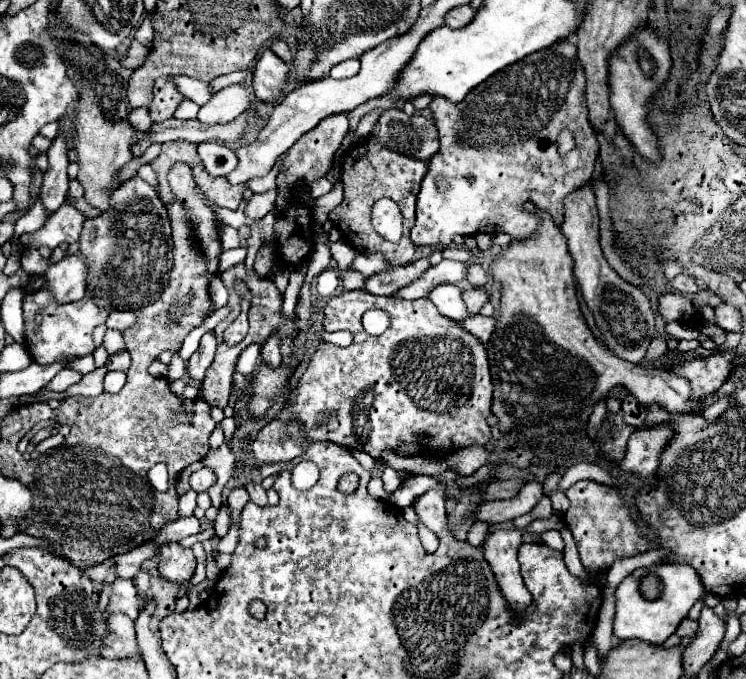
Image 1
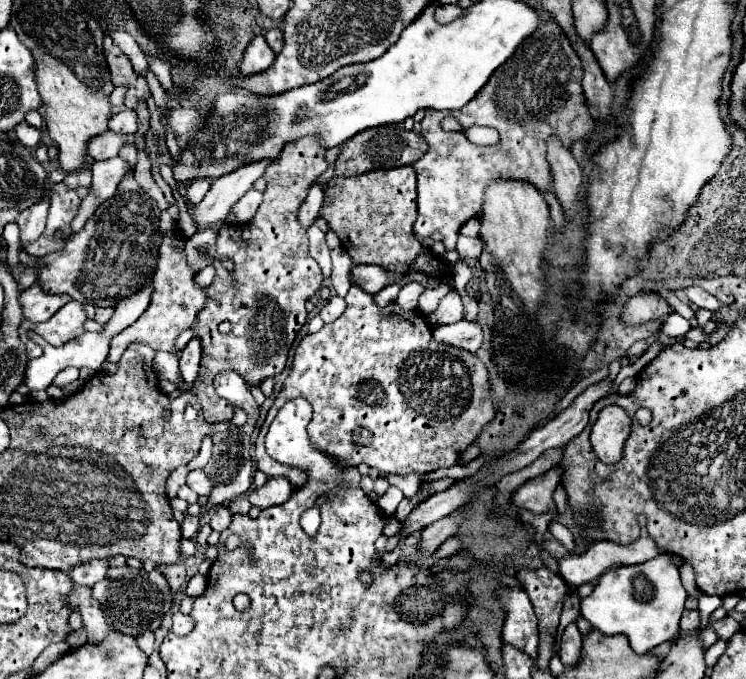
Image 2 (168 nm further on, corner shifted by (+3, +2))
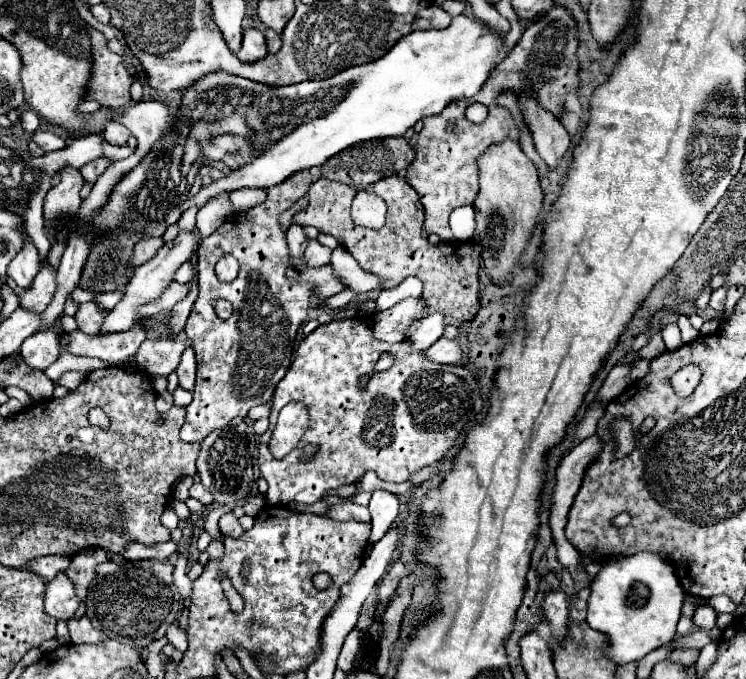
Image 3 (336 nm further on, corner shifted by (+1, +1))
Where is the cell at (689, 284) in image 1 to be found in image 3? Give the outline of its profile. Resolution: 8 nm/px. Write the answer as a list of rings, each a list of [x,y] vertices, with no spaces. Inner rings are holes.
[[[717,288],[717,290],[711,294],[709,306],[711,306],[711,308],[717,312],[717,314],[721,314],[723,304],[725,304],[725,288]]]

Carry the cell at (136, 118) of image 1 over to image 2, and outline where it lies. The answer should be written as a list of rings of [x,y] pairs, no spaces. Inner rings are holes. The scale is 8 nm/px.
[[[123,109],[109,119],[109,131],[129,135],[137,131],[137,115],[133,109]]]

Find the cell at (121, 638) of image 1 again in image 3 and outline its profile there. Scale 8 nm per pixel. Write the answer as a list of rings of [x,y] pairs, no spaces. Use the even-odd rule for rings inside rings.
[[[59,574],[55,580],[47,584],[45,590],[45,610],[57,620],[69,620],[79,610],[81,600],[77,598],[77,590],[71,578]]]

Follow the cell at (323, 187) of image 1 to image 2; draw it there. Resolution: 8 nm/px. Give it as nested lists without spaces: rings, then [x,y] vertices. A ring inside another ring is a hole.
[[[311,185],[303,205],[299,207],[299,223],[301,227],[305,227],[305,231],[311,227],[311,223],[317,219],[317,213],[323,205],[323,191],[321,191],[321,185]]]

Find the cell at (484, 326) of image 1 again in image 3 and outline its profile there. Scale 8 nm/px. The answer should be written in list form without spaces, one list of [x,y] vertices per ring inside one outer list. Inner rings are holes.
[[[439,338],[431,348],[427,348],[427,358],[435,360],[439,364],[459,364],[459,362],[463,362],[465,352],[463,352],[459,340]]]

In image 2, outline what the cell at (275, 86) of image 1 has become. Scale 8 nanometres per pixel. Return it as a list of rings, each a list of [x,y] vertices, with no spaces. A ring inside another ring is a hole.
[[[257,35],[247,45],[247,49],[245,49],[243,57],[241,57],[239,69],[241,69],[243,75],[255,75],[255,73],[265,71],[273,61],[275,61],[275,53],[265,43],[265,37],[263,35]]]

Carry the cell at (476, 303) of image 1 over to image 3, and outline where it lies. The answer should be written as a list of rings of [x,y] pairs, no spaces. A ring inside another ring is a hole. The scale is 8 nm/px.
[[[441,312],[429,314],[417,324],[411,324],[407,330],[407,338],[413,340],[415,350],[427,350],[435,340],[439,340],[445,332],[445,316]]]

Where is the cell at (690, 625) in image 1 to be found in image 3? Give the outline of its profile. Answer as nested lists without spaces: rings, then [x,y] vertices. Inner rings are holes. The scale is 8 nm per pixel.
[[[703,604],[703,606],[699,606],[699,608],[695,610],[695,614],[693,614],[693,624],[695,624],[697,628],[711,630],[711,628],[715,628],[715,618],[717,618],[717,612],[715,612],[711,606]]]

